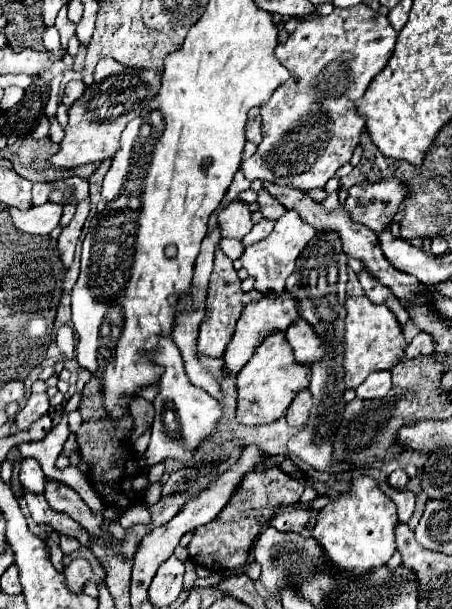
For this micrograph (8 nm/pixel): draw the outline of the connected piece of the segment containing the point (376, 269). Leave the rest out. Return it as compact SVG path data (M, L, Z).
M265 183L265 189L267 189L285 209L297 211L297 213L301 215L301 219L303 219L303 221L309 221L309 225L315 227L317 231L333 231L333 233L337 233L339 239L341 239L341 243L343 243L343 251L347 253L347 257L357 257L357 259L363 263L365 271L371 273L373 277L377 277L377 281L381 281L383 285L387 285L387 287L395 293L395 297L397 297L399 301L401 301L401 297L405 297L405 293L409 293L409 301L413 301L413 297L417 297L417 293L413 293L413 289L417 289L419 281L417 281L415 277L409 277L409 275L397 271L393 265L389 265L389 261L387 261L385 255L381 253L381 245L379 245L377 235L375 235L371 229L365 229L363 225L357 225L355 221L351 221L349 213L345 213L345 209L343 209L343 205L339 205L335 211L327 213L327 211L323 211L323 209L319 207L317 201L311 201L311 199L309 199L303 191L299 191L299 189L277 187L277 185L273 185L273 183Z

